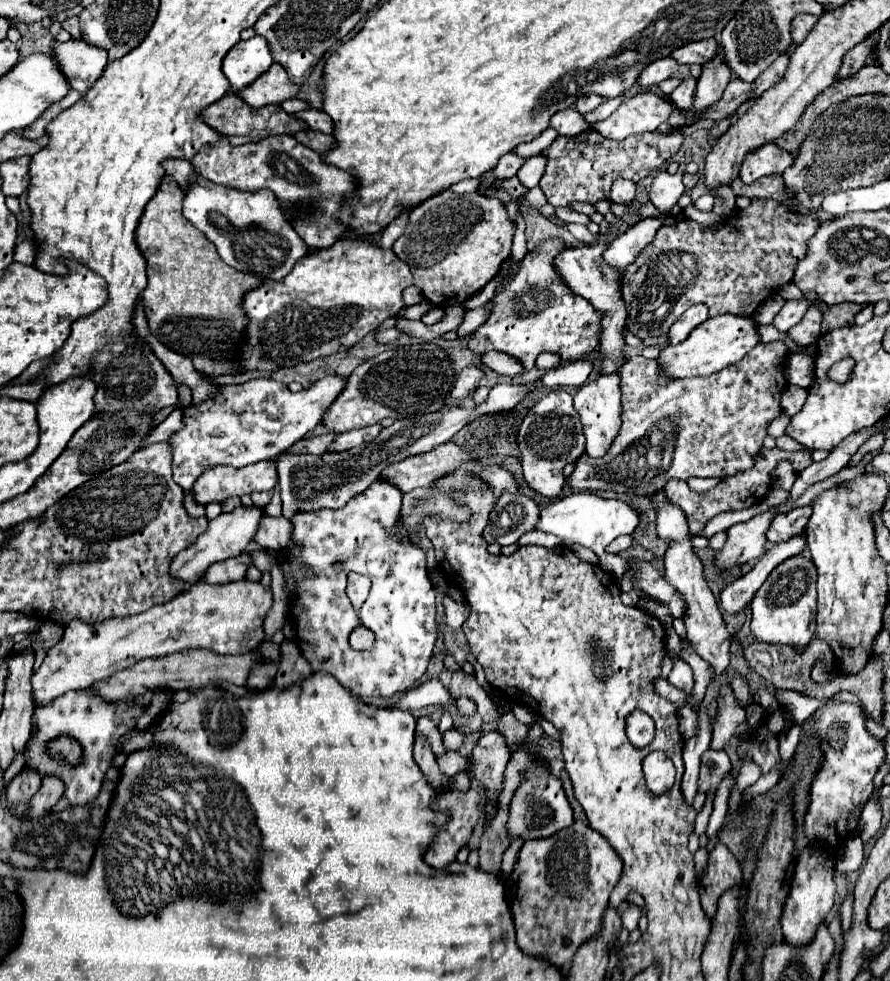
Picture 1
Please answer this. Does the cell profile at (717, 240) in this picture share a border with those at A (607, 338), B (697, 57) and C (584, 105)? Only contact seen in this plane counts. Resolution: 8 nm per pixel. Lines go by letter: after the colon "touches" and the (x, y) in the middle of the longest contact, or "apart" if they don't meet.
A: touches (622, 299)
B: apart
C: apart

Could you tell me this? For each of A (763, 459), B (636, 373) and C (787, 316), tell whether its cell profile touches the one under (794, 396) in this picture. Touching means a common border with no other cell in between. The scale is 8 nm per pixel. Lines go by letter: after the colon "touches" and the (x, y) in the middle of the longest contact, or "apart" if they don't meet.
A: apart
B: touches (780, 398)
C: apart

